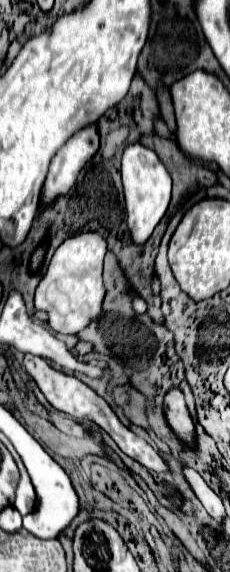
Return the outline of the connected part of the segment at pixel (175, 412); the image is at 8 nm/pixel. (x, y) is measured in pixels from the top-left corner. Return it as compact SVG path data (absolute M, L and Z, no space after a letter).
M180 388L168 392L168 424L172 426L172 430L176 430L176 434L180 434L180 438L192 438L194 422L188 414Z

